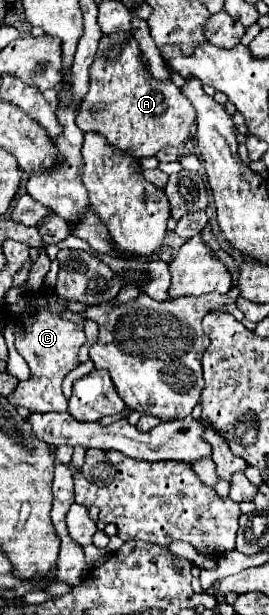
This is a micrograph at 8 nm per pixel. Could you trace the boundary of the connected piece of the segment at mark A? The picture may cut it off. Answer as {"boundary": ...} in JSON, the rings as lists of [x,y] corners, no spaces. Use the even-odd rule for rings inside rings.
{"boundary":[[[121,31],[101,37],[89,77],[91,81],[83,99],[83,109],[77,113],[77,125],[81,131],[97,131],[113,147],[119,147],[137,159],[151,157],[167,145],[179,147],[189,139],[191,125],[195,123],[193,105],[173,81],[159,81],[149,73],[131,33]],[[101,101],[105,103],[105,109],[91,111],[91,107]],[[85,113],[89,129],[85,129]]]}

